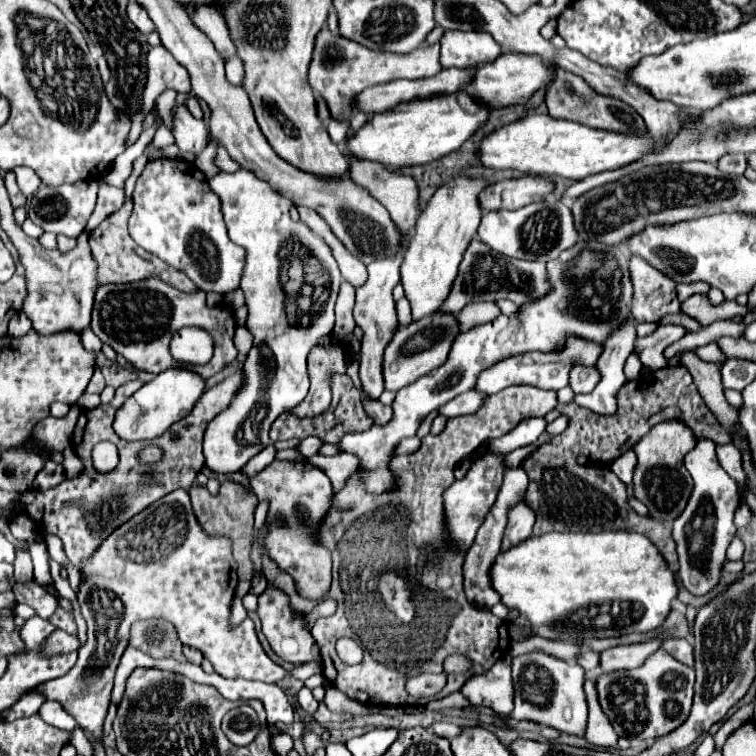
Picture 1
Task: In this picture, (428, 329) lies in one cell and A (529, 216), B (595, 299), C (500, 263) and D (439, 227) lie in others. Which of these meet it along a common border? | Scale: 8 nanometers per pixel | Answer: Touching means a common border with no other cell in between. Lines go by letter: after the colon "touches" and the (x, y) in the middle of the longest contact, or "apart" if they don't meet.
A: apart
B: touches (432, 369)
C: touches (445, 314)
D: touches (423, 316)

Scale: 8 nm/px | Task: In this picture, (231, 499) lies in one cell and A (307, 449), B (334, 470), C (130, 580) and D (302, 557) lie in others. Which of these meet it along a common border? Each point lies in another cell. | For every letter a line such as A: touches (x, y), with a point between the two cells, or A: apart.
A: apart
B: apart
C: touches (215, 536)
D: touches (255, 495)

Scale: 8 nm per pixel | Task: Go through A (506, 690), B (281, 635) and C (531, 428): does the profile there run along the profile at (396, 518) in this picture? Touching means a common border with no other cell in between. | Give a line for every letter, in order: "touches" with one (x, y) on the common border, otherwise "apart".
A: touches (479, 673)
B: touches (316, 644)
C: touches (513, 428)

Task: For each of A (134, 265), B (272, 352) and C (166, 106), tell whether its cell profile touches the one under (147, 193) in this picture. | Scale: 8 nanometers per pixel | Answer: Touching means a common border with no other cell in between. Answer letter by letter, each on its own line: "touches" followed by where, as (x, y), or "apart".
A: touches (176, 268)
B: touches (227, 229)
C: apart

